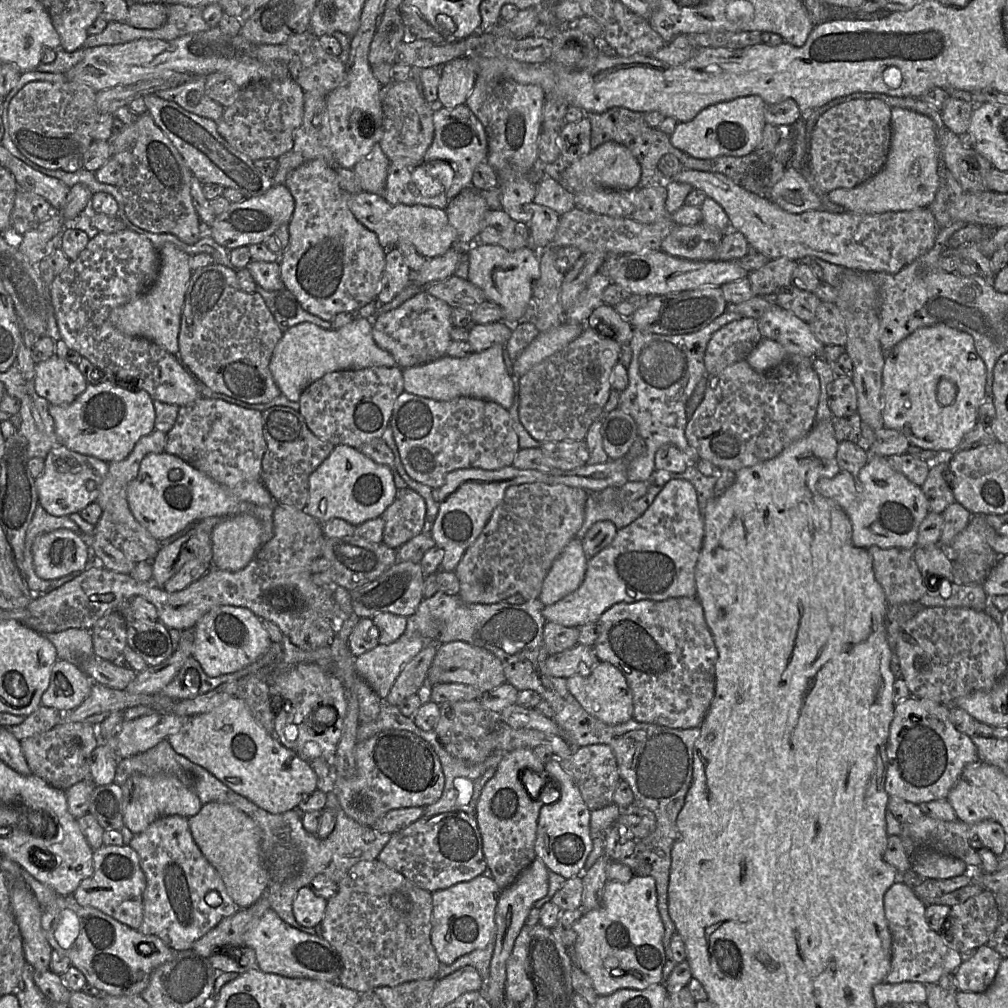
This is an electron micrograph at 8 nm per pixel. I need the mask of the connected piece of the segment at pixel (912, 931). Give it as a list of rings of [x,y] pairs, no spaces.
[[[902,881],[894,883],[884,895],[884,912],[892,938],[891,969],[886,983],[920,982],[934,985],[939,979],[956,969],[964,955],[951,948],[941,933],[932,930],[925,918],[926,904],[914,889]]]

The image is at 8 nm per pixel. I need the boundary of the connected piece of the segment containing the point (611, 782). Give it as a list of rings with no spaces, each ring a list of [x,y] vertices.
[[[592,744],[573,748],[571,756],[561,760],[561,764],[571,774],[591,811],[613,802],[621,778],[610,746]]]

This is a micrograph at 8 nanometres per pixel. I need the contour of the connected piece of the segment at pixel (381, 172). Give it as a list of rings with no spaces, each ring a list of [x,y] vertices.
[[[379,144],[368,156],[358,161],[353,171],[359,177],[362,190],[383,196],[390,163]]]

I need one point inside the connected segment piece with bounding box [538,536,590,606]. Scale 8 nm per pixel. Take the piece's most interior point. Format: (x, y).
(567, 573)

